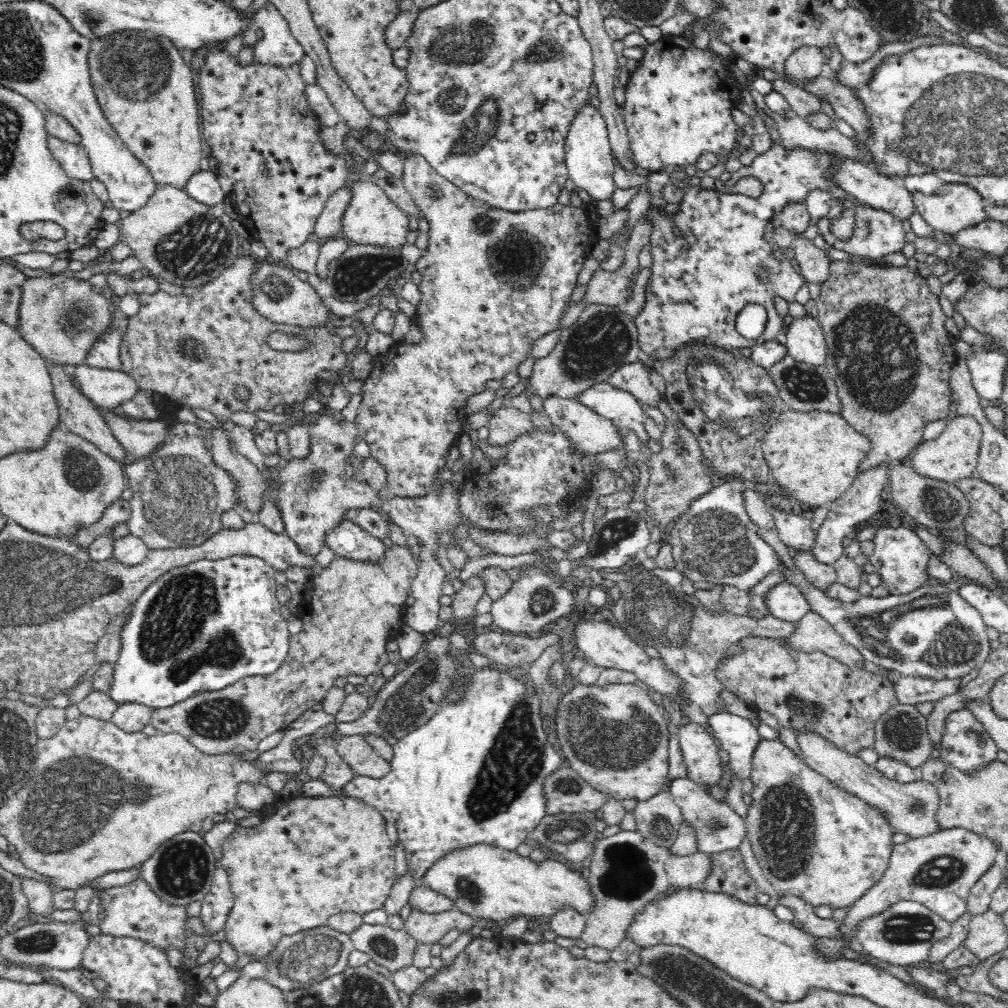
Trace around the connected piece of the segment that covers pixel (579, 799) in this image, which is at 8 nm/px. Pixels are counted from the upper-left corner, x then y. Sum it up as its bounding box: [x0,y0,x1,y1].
[542,764,607,814]

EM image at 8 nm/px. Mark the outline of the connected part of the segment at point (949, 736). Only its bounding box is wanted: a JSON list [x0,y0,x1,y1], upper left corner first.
[940,709,999,777]

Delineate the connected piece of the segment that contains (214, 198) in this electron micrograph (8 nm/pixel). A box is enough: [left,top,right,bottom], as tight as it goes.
[184,170,225,206]

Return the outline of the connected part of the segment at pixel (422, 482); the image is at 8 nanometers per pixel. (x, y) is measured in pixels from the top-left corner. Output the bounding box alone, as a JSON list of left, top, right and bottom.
[355,155,598,499]

